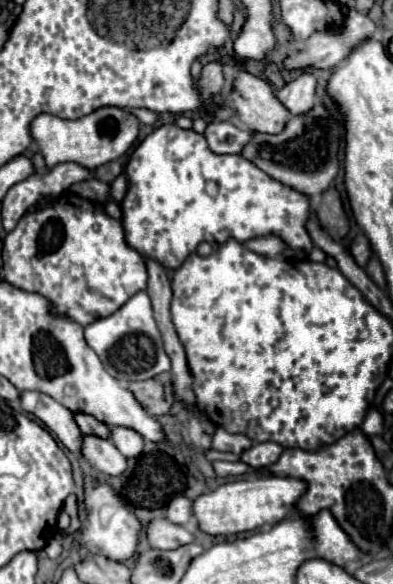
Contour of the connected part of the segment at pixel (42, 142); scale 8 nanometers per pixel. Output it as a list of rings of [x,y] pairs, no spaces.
[[[111,106],[97,108],[95,112],[77,120],[61,120],[51,114],[41,114],[31,122],[31,136],[39,152],[43,154],[47,168],[53,168],[61,162],[75,162],[83,168],[93,170],[129,152],[139,136],[139,120],[127,110]]]

